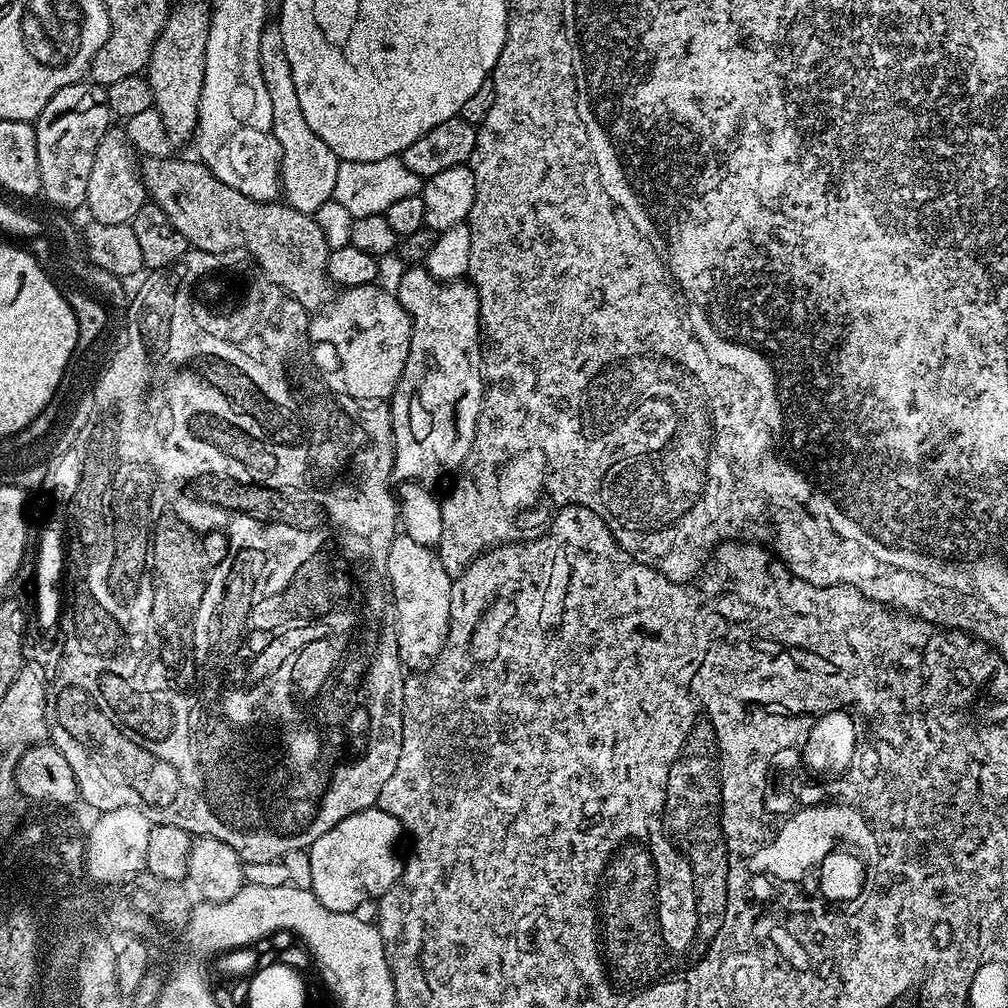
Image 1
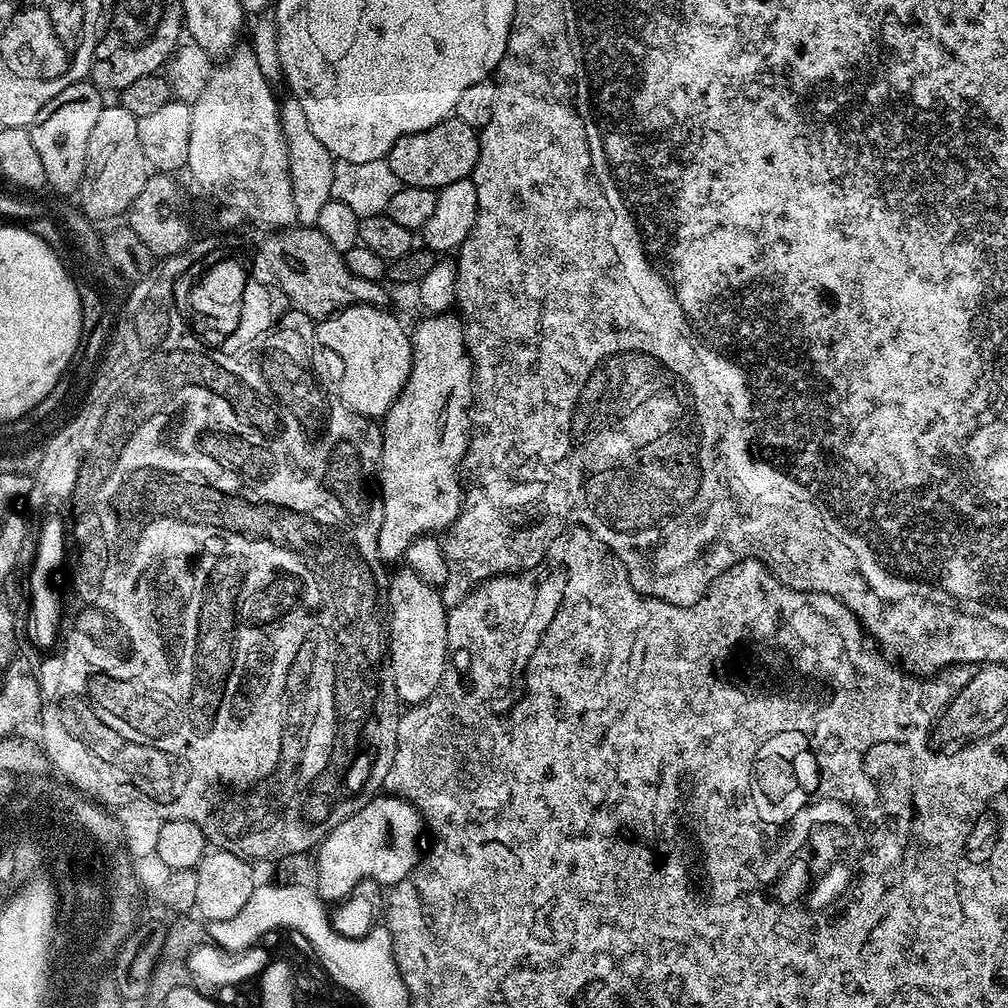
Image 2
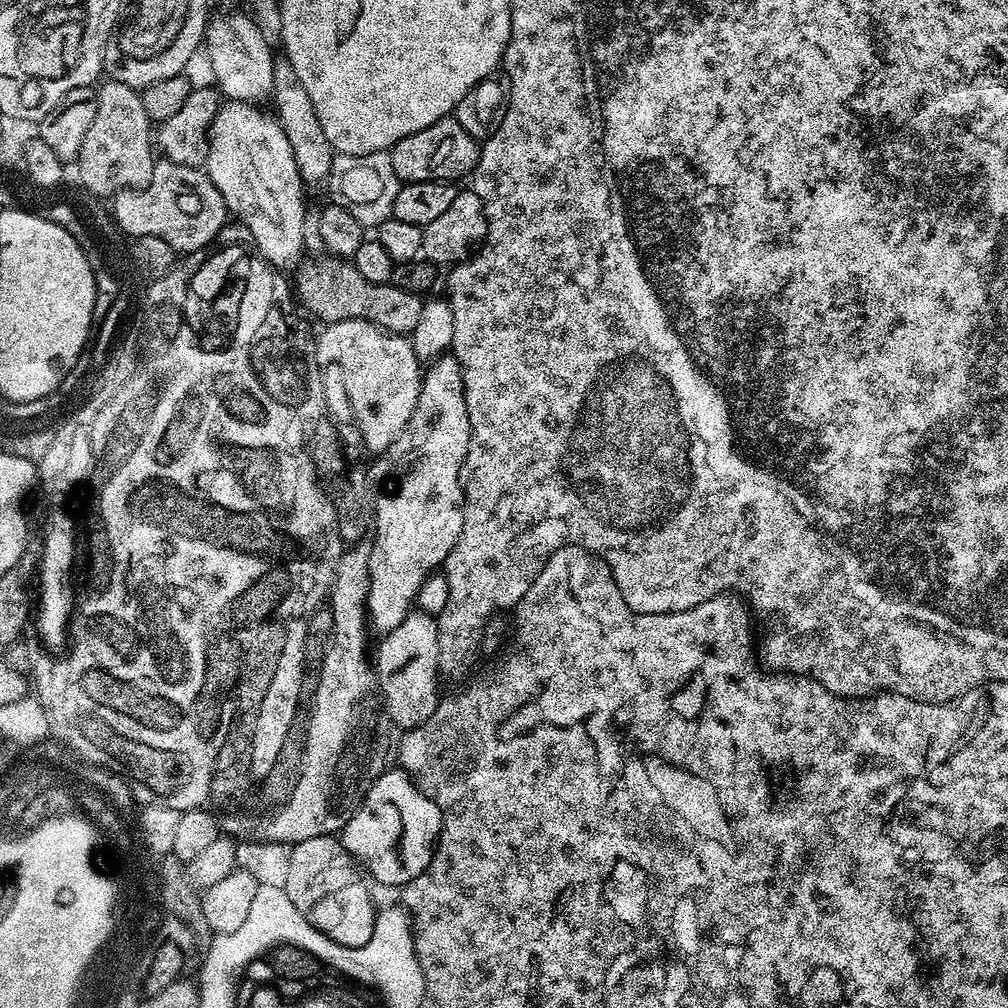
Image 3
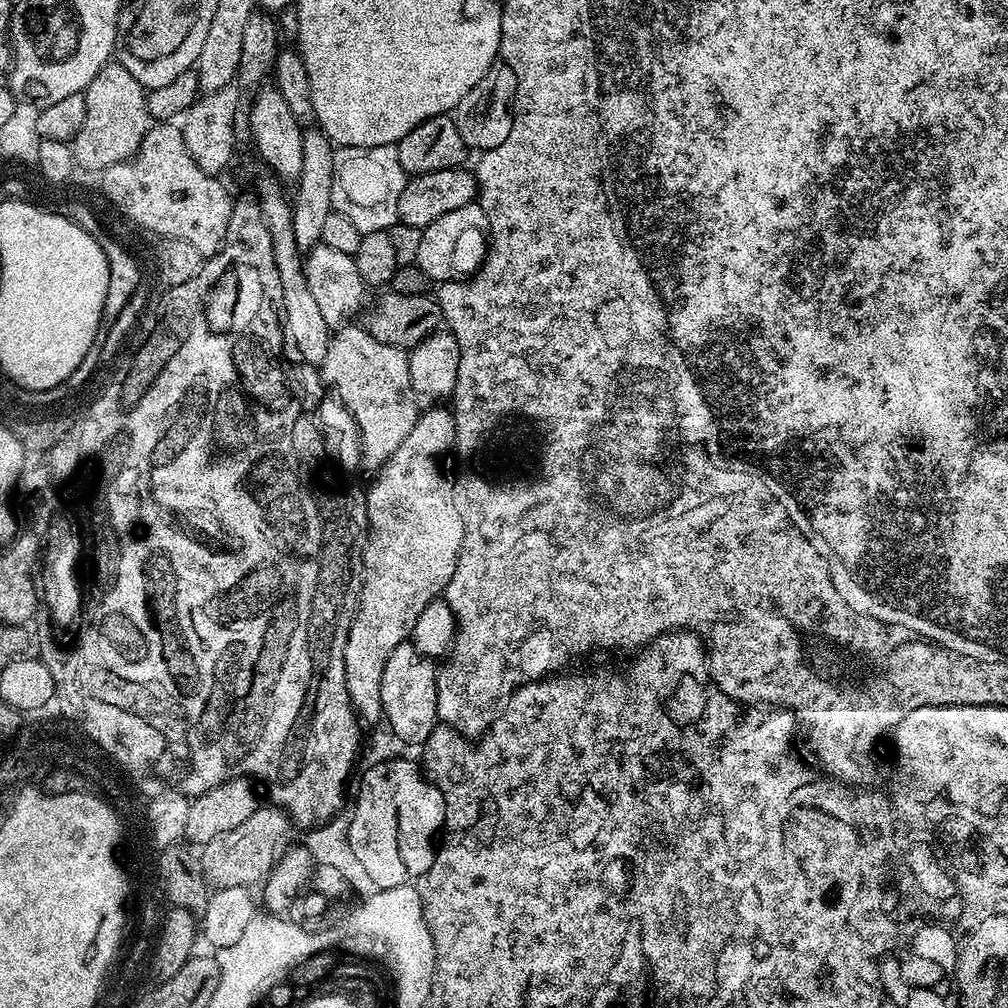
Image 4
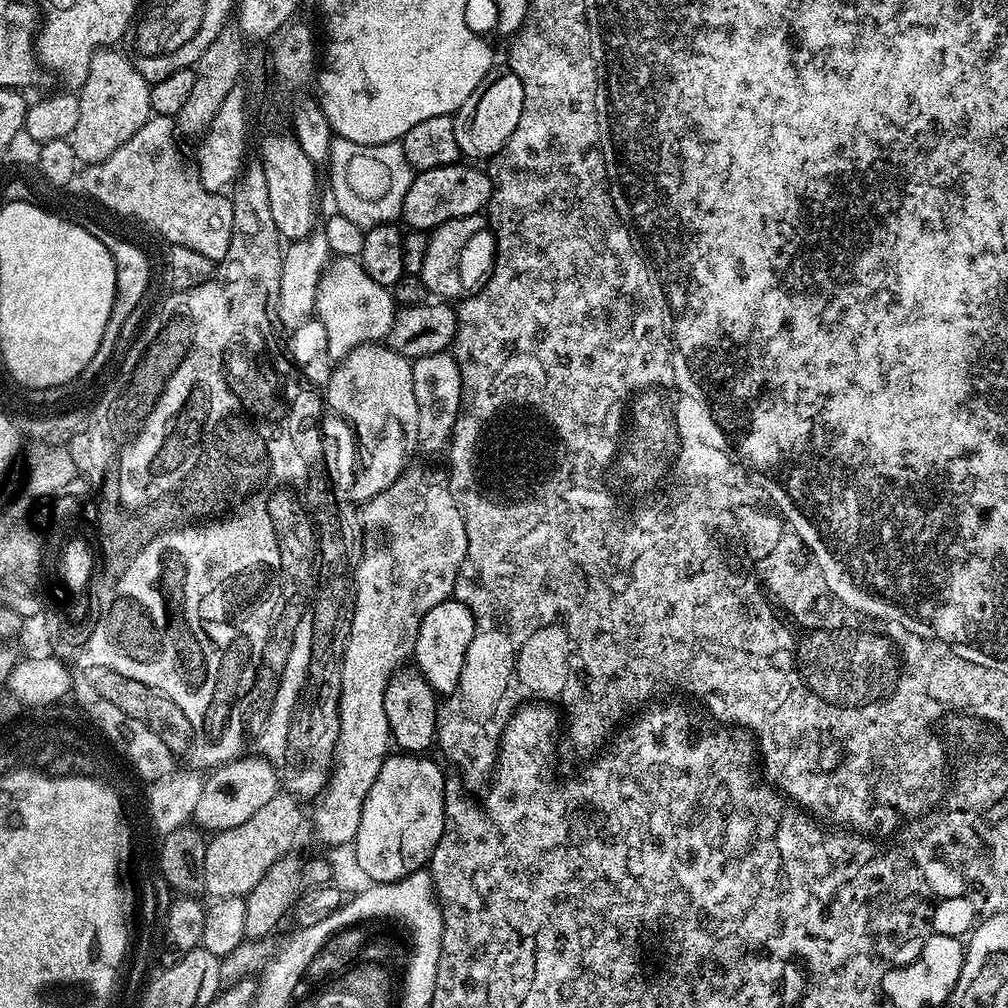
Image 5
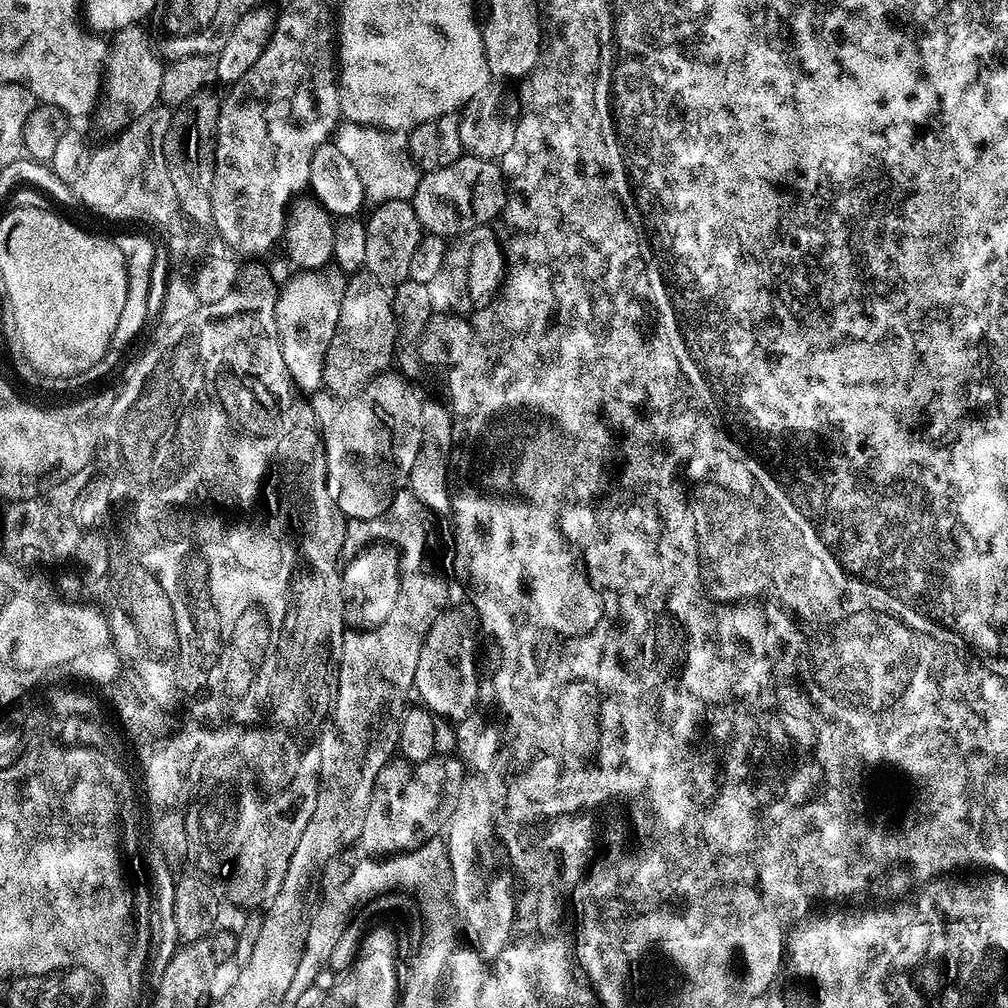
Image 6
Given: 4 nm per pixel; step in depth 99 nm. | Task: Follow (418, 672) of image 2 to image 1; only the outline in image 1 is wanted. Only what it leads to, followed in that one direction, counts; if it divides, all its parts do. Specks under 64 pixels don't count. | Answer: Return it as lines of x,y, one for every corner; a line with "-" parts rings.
403,534
390,542
386,570
400,662
408,670
427,669
444,649
448,637
453,577
446,574
435,547
422,546
422,542
414,542
414,538

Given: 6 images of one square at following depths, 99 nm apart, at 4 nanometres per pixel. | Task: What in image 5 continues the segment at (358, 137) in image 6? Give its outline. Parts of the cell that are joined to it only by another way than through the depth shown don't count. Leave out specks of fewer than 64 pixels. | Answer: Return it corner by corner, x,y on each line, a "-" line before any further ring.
333,135
326,162
332,178
332,200
339,215
358,222
365,230
401,219
406,190
410,190
414,175
410,162
406,162
403,143
359,144

